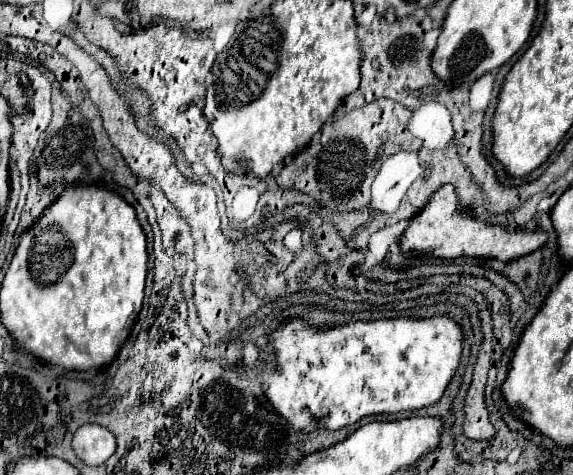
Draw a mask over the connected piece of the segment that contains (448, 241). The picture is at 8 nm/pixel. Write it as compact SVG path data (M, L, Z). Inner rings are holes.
M443 185L439 187L433 197L427 201L427 205L409 221L407 229L401 235L401 251L409 253L409 251L417 251L417 253L425 253L431 257L441 257L441 259L455 259L455 257L491 257L491 259L499 259L499 261L513 261L515 257L523 257L527 253L533 253L535 249L539 249L545 241L547 241L547 233L535 229L535 231L521 231L521 229L503 229L497 225L487 225L481 221L475 221L473 217L461 213L455 215L457 211L457 195L455 189L451 185Z

